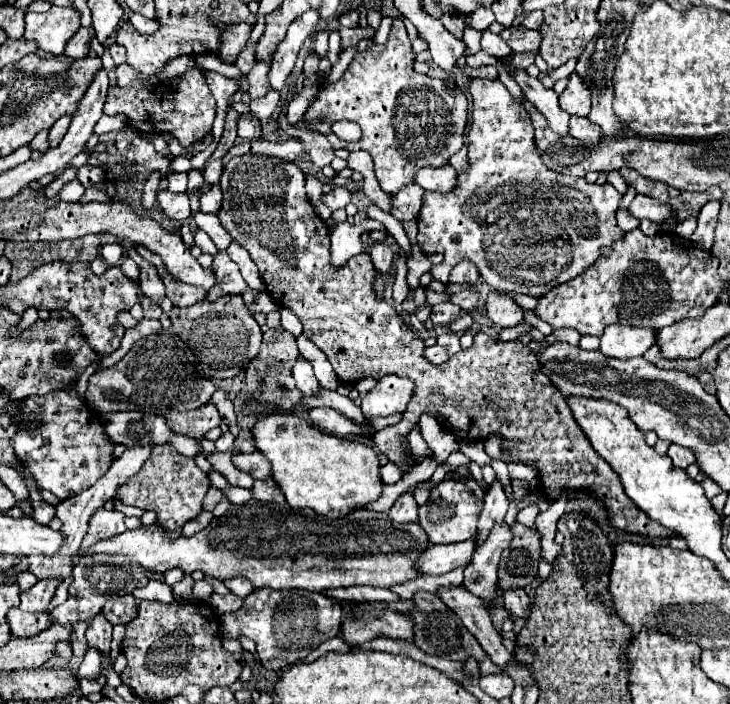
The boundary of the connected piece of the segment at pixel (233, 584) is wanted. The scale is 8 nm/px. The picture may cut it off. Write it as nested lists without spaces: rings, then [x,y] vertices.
[[[236,577],[236,581],[224,581],[224,585],[238,597],[248,597],[254,591],[254,587],[248,585],[248,581],[244,581],[244,577],[240,577],[240,579]]]

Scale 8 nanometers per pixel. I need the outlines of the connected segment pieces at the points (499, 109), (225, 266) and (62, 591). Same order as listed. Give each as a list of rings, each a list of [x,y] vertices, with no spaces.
[[[472,79],[468,89],[472,95],[472,117],[468,127],[470,167],[458,173],[458,187],[454,191],[428,191],[424,195],[424,205],[418,217],[418,245],[424,253],[444,255],[444,261],[431,269],[433,279],[442,283],[448,283],[450,271],[460,259],[468,259],[496,291],[504,293],[508,289],[522,293],[522,285],[532,285],[530,295],[542,297],[554,285],[578,277],[588,265],[592,265],[592,261],[596,261],[600,247],[612,245],[624,233],[614,217],[622,195],[610,183],[596,185],[586,179],[550,171],[542,163],[534,145],[534,129],[528,113],[500,79]]]
[[[218,251],[214,255],[214,263],[212,263],[212,271],[218,277],[218,283],[207,292],[206,299],[215,301],[218,297],[224,295],[240,295],[248,285],[242,279],[238,265],[230,259],[230,255],[226,251]]]
[[[71,575],[67,579],[65,579],[64,582],[62,582],[60,587],[58,587],[54,597],[52,598],[52,600],[48,606],[49,613],[51,613],[56,607],[58,607],[59,605],[61,605],[62,603],[64,603],[66,601],[66,599],[68,598],[67,589],[69,587],[70,583],[72,582],[72,579],[73,579],[73,577]]]

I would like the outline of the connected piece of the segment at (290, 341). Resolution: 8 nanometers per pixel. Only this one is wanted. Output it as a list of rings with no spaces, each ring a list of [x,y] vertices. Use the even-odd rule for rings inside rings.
[[[266,327],[260,353],[256,359],[250,361],[246,369],[246,387],[252,399],[256,399],[258,403],[274,405],[276,409],[282,409],[282,411],[292,411],[296,407],[302,407],[304,395],[296,389],[296,383],[292,377],[292,365],[296,363],[298,357],[300,357],[300,351],[296,345],[296,337],[292,333],[284,331],[282,327],[278,329]]]

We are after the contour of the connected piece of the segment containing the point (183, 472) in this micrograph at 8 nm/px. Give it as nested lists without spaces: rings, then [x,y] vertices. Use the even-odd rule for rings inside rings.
[[[156,445],[148,457],[148,461],[142,465],[142,469],[124,485],[118,489],[118,499],[124,505],[134,505],[140,509],[150,509],[158,513],[160,525],[172,533],[172,537],[178,537],[184,523],[196,517],[202,511],[202,499],[210,487],[208,475],[194,463],[192,457],[180,455],[172,445]]]

